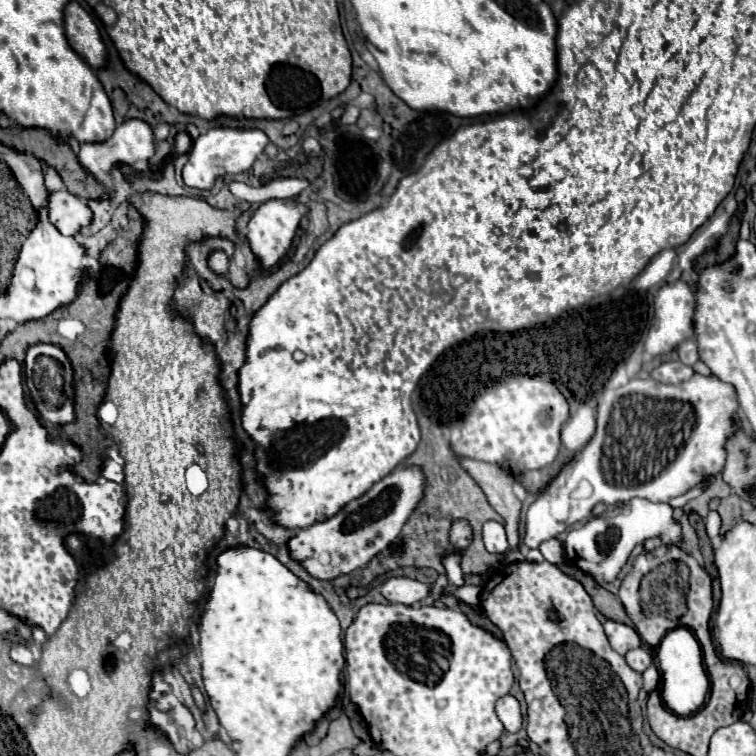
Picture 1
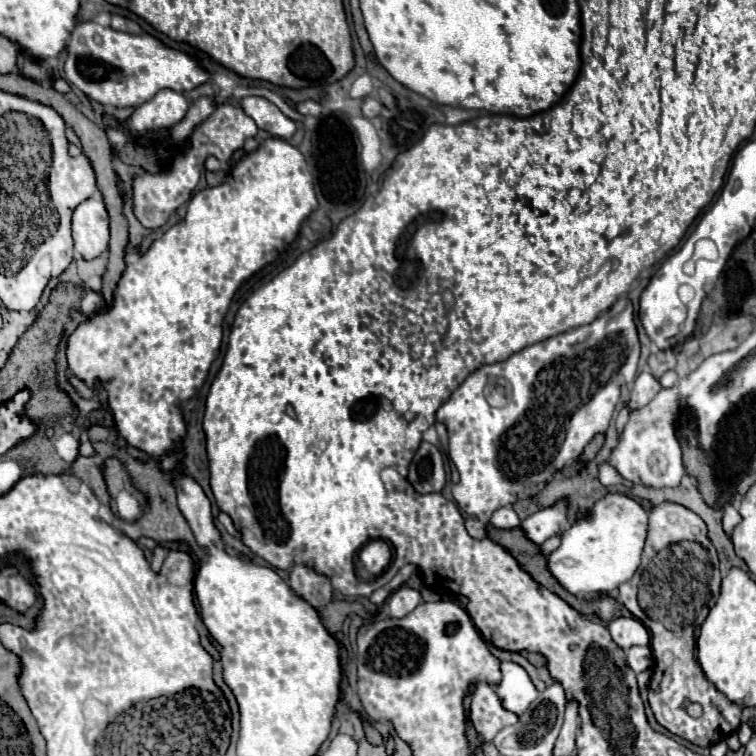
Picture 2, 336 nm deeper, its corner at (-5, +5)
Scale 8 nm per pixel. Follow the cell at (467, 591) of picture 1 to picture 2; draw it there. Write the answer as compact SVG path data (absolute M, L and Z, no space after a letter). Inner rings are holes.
M401 586L399 590L395 590L389 600L387 600L387 610L389 610L389 616L393 618L403 618L405 614L409 614L417 604L421 602L421 594L413 588L407 588L407 586Z

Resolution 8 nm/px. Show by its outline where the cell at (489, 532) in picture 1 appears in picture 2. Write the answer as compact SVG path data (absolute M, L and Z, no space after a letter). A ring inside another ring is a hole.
M507 506L507 508L499 508L499 510L491 516L491 524L493 524L495 528L507 530L507 528L515 528L515 526L519 526L521 522L519 522L515 510Z

